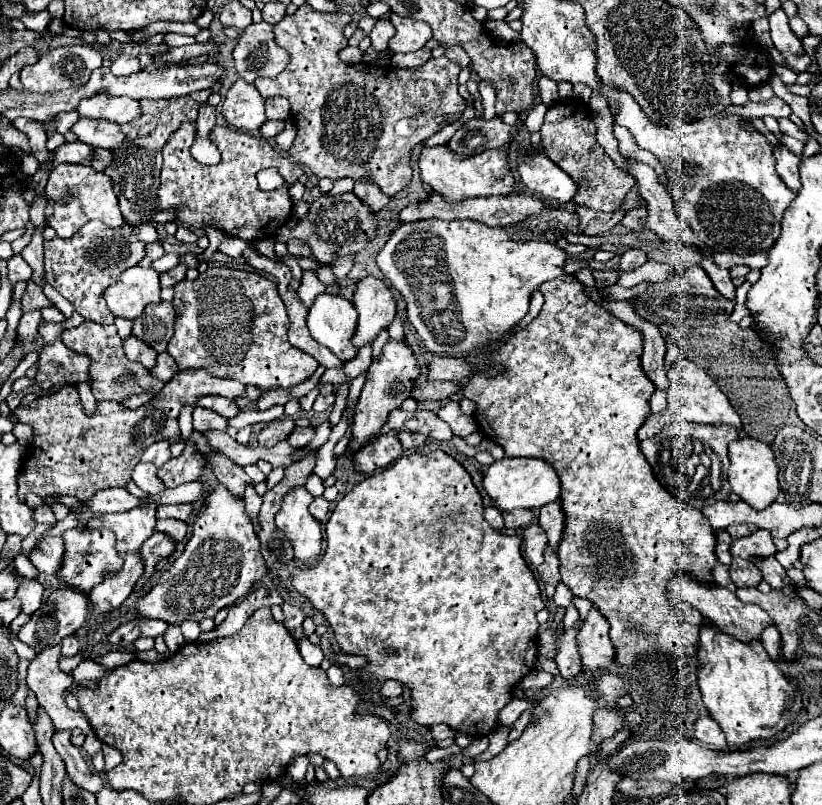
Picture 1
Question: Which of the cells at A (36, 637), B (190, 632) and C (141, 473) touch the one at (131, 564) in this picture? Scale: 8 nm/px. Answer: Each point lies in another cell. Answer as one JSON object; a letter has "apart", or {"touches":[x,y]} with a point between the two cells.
{"A":{"touches":[89,600]},"B":"apart","C":"apart"}

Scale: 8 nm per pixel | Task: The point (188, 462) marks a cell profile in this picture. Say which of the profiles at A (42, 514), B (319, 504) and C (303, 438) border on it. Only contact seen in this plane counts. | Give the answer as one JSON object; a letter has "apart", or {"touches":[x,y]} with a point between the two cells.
{"A":"apart","B":"apart","C":"apart"}

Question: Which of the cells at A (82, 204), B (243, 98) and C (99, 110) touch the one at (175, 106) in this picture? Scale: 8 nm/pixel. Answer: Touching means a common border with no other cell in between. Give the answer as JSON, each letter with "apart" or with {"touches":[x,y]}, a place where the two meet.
{"A":{"touches":[116,196]},"B":"apart","C":{"touches":[135,117]}}

